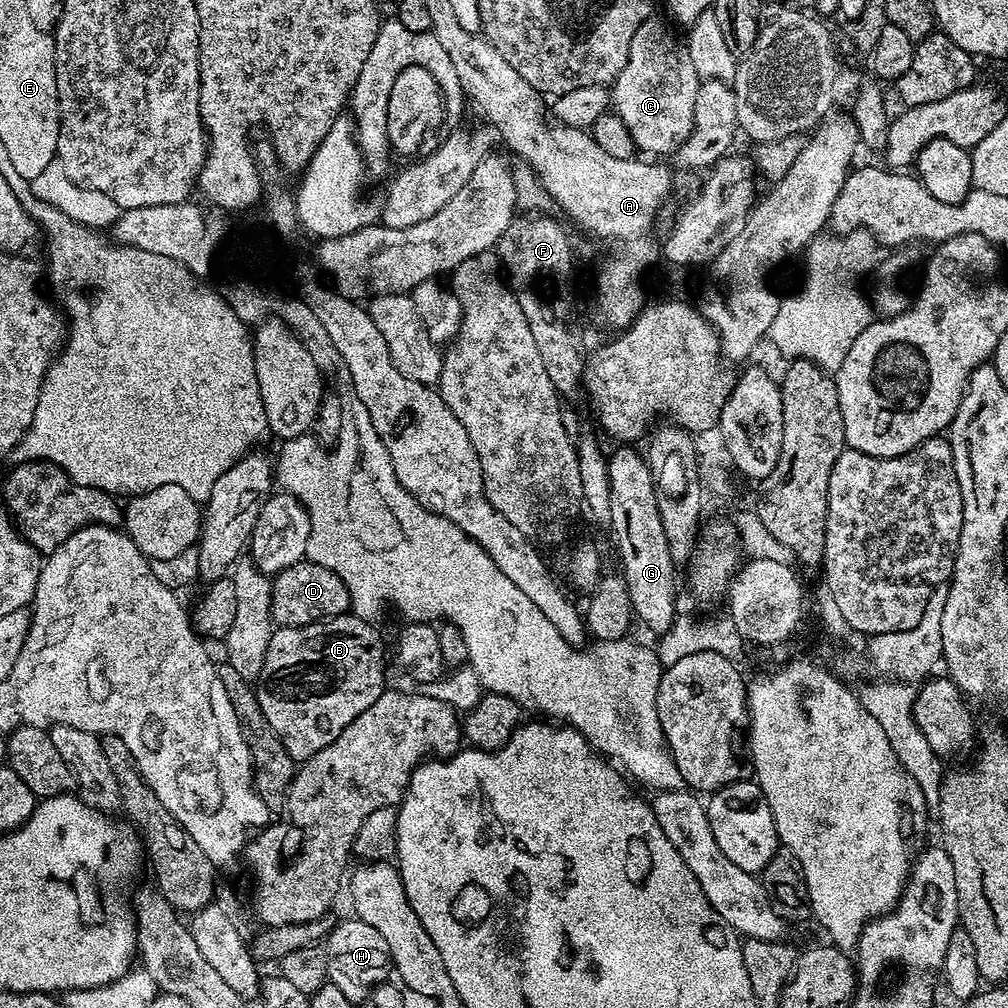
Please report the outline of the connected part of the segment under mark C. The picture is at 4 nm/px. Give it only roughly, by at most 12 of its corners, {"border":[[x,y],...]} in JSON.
{"border":[[657,18],[638,26],[610,104],[641,153],[675,153],[701,79]]}

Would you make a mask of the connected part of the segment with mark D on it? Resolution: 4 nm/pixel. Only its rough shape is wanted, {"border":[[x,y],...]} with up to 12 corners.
{"border":[[307,558],[271,577],[272,622],[317,624],[352,607],[348,587]]}

